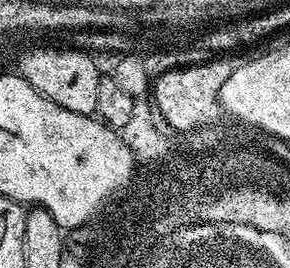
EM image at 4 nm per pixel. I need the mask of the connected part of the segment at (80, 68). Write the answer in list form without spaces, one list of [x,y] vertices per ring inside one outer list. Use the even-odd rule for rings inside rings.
[[[67,46],[67,48],[32,48],[24,56],[22,75],[38,94],[53,100],[58,106],[74,114],[92,116],[98,106],[98,88],[102,73],[93,57],[87,51]]]

